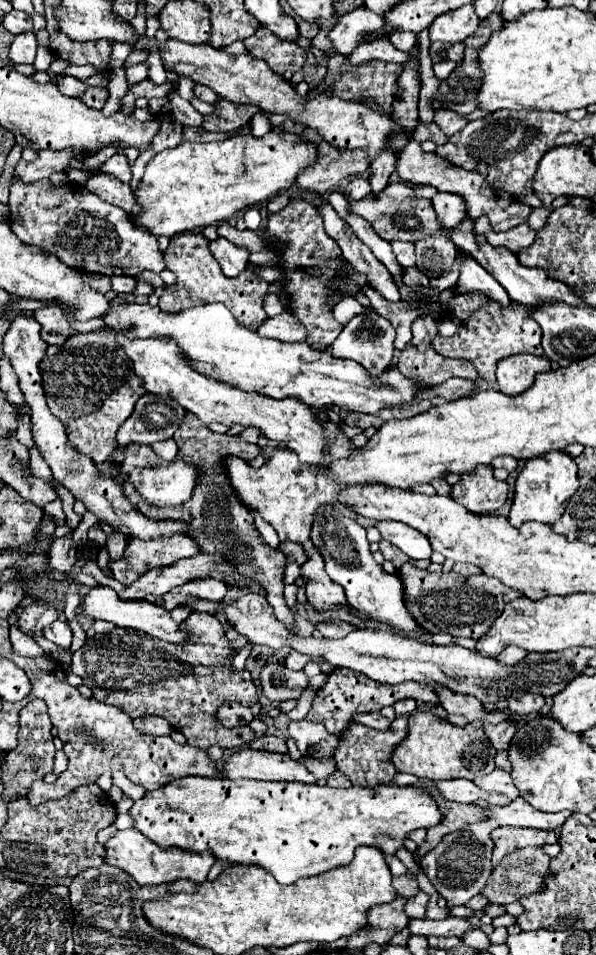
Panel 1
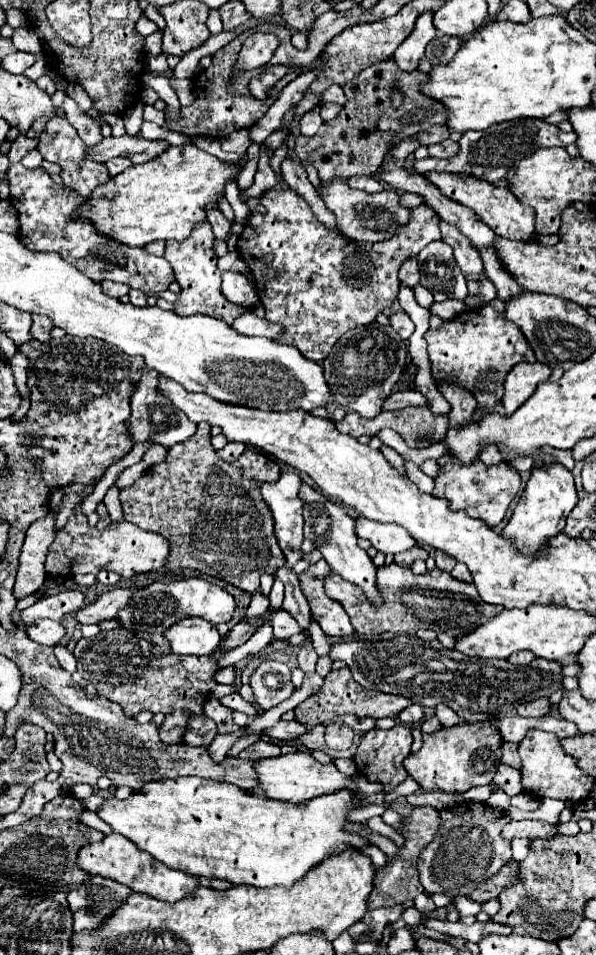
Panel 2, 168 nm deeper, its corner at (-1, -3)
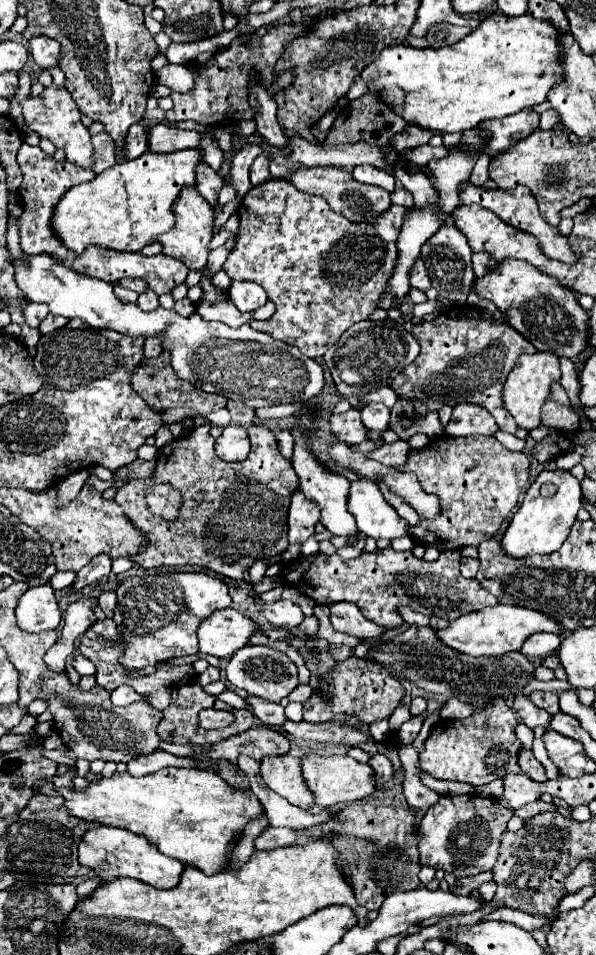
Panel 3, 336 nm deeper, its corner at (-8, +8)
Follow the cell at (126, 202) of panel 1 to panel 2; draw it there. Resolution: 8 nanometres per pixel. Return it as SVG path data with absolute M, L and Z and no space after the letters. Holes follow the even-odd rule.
M65 117L47 119L43 131L39 133L39 137L35 141L37 141L37 151L43 155L43 159L51 161L51 163L57 163L61 167L63 183L67 187L71 187L73 191L77 191L81 197L91 195L91 191L97 185L103 185L103 183L107 183L111 179L109 173L107 173L107 167L103 163L97 163L97 161L93 161L93 159L89 159L85 155L85 145L81 143L75 127Z

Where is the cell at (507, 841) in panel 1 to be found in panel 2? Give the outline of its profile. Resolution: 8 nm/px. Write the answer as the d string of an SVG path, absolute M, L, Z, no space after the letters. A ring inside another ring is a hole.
M511 821L503 829L503 837L509 841L513 837L551 839L555 833L557 833L557 823L547 823L547 821Z

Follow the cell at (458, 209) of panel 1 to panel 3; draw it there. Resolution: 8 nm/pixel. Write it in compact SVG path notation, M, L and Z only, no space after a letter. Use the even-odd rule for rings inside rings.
M270 178L268 182L254 186L238 208L240 230L236 246L222 266L232 280L252 280L260 284L276 304L276 314L272 318L252 320L250 326L300 348L308 358L322 358L326 350L338 342L344 330L366 320L378 308L378 296L386 292L386 280L390 280L390 272L394 272L394 264L398 264L396 242L406 210L410 208L392 204L376 222L350 222L332 212L320 196L298 192L290 180Z

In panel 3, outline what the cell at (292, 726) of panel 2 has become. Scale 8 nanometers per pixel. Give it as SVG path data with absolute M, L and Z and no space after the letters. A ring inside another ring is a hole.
M248 696L246 702L252 708L252 712L262 720L264 726L280 728L288 720L288 716L284 714L284 708L276 702L266 702L266 700L256 698L256 696Z

